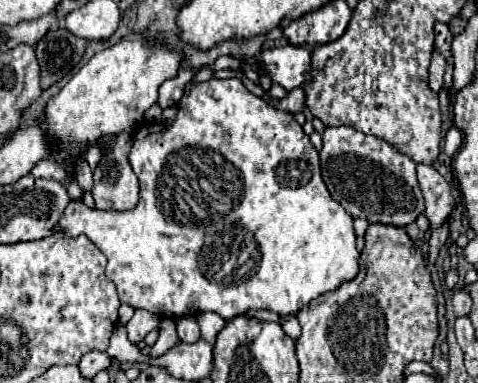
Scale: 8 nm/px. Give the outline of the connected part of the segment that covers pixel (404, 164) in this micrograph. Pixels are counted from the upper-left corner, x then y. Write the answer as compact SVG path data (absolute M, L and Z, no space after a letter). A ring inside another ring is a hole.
M340 125L340 127L326 127L322 133L322 149L320 149L320 167L322 167L322 179L330 191L330 195L352 215L352 217L364 217L370 223L386 223L396 227L406 227L416 221L418 215L424 213L424 195L416 179L416 163L400 153L394 145L388 141L366 135L356 131L354 127Z

